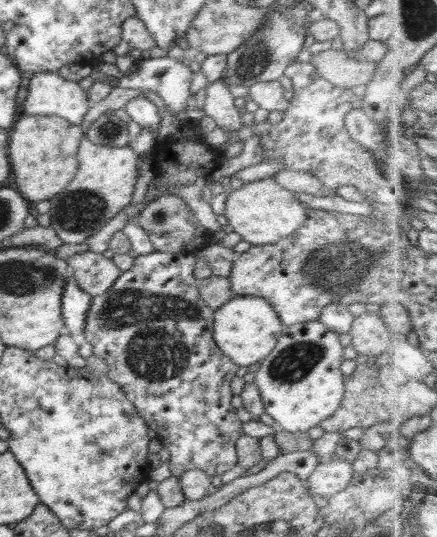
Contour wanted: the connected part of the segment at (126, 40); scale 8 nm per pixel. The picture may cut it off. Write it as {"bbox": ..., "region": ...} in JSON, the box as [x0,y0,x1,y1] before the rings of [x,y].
{"bbox":[113,17,156,56],"region":[[[130,17],[121,23],[120,44],[113,52],[117,56],[128,54],[131,50],[138,49],[146,54],[149,50],[156,48],[156,41],[152,39],[146,25],[138,17]]]}

